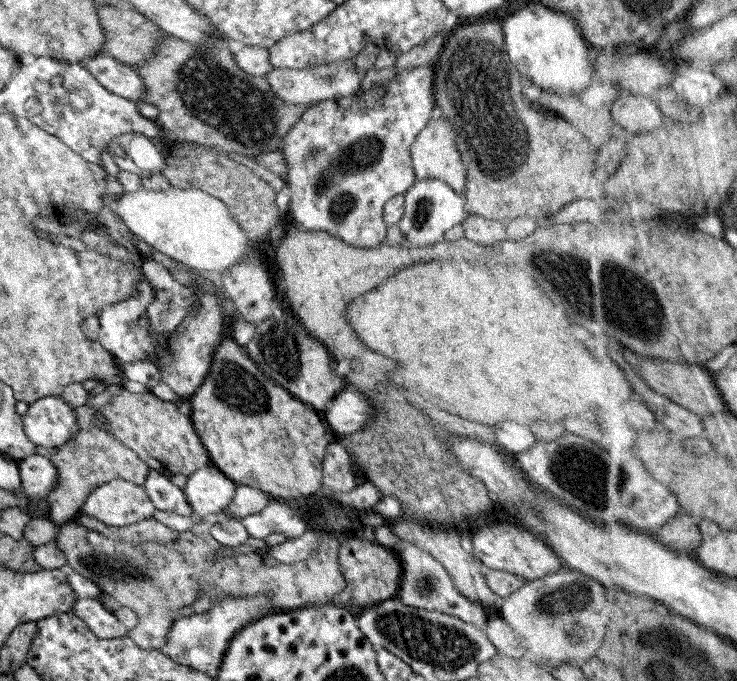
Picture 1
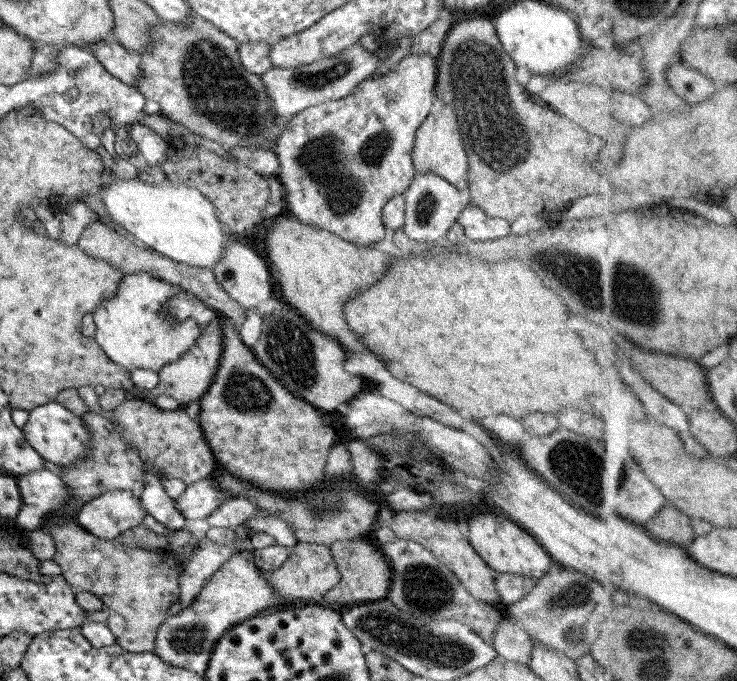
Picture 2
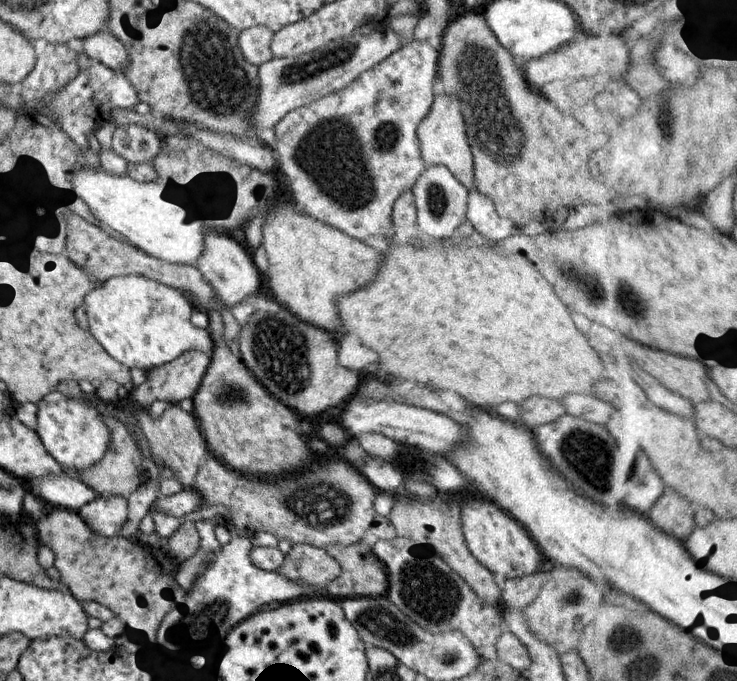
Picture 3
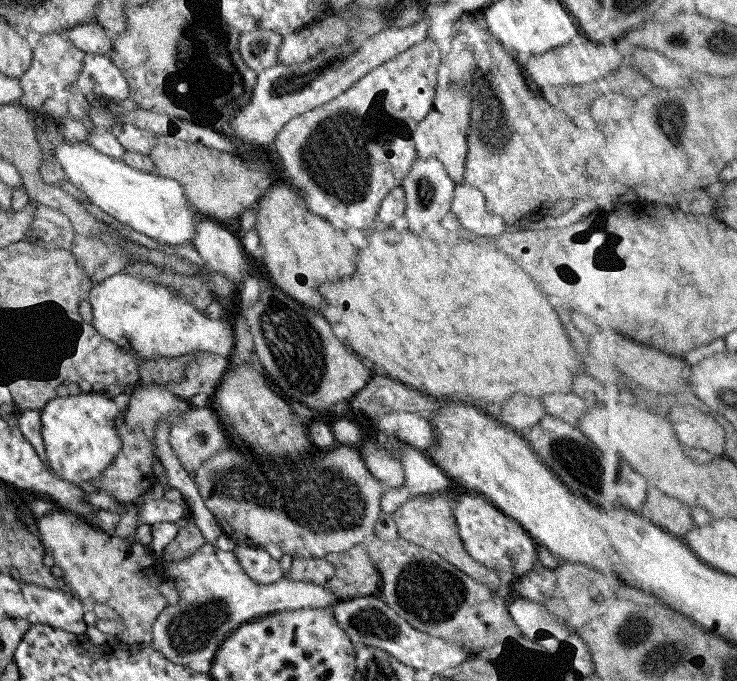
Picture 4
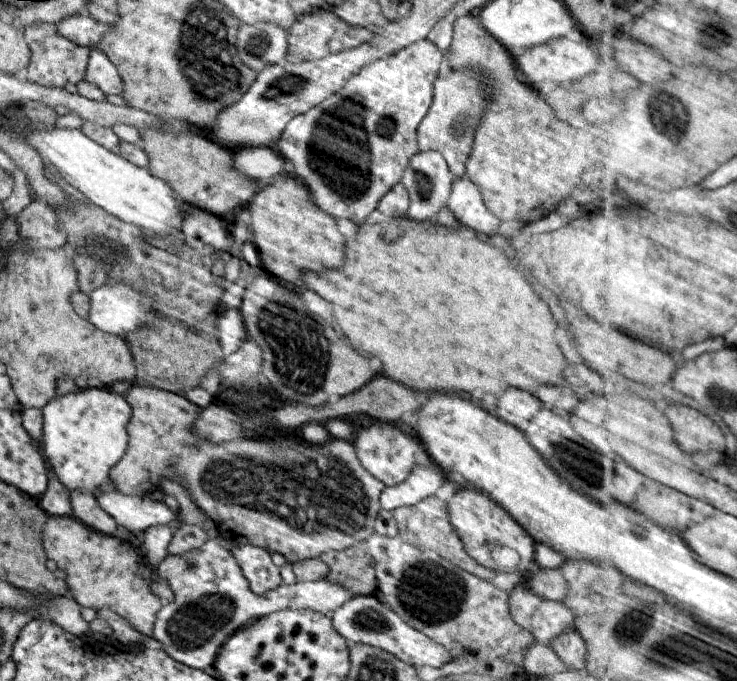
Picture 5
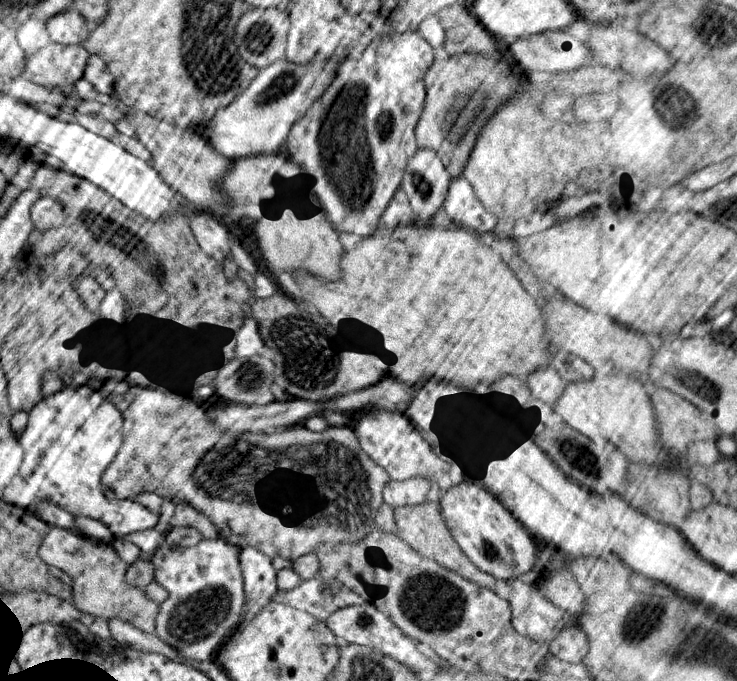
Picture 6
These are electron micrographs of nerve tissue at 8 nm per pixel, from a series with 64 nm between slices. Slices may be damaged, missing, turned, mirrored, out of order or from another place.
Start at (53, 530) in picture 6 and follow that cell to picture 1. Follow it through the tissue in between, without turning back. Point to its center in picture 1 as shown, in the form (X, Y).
(152, 581)

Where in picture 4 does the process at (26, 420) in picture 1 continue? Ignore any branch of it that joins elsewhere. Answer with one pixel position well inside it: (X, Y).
(78, 435)

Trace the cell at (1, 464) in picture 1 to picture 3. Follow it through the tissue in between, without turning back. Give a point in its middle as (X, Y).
(5, 494)

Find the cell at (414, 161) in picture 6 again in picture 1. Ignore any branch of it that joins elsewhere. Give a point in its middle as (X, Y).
(430, 208)

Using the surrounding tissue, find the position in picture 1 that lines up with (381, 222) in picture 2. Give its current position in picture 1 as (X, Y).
(381, 218)

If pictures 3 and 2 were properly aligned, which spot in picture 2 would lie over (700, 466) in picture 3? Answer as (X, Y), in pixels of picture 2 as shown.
(687, 473)

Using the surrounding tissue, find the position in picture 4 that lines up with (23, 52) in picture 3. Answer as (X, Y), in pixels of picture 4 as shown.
(20, 49)

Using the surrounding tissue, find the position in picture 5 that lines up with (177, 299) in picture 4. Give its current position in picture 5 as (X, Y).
(177, 299)

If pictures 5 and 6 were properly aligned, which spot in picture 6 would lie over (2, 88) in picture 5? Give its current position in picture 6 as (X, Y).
(0, 91)

